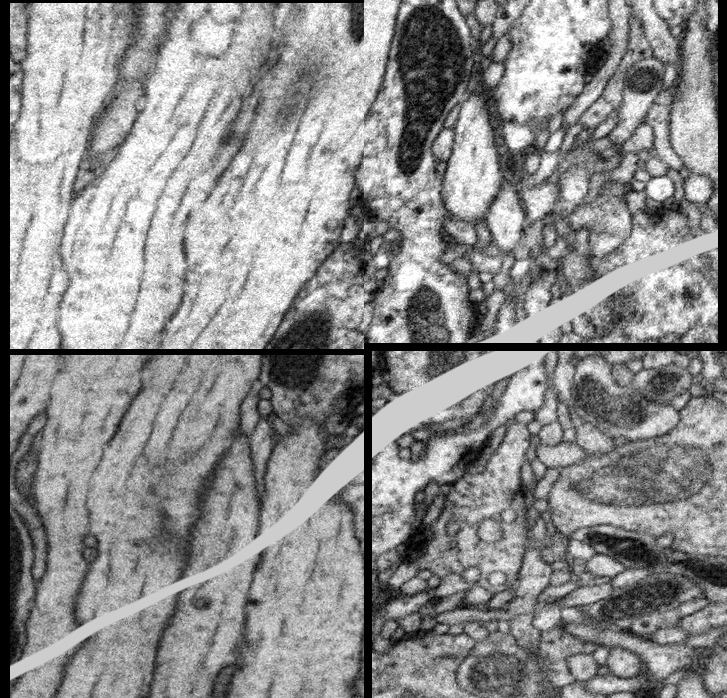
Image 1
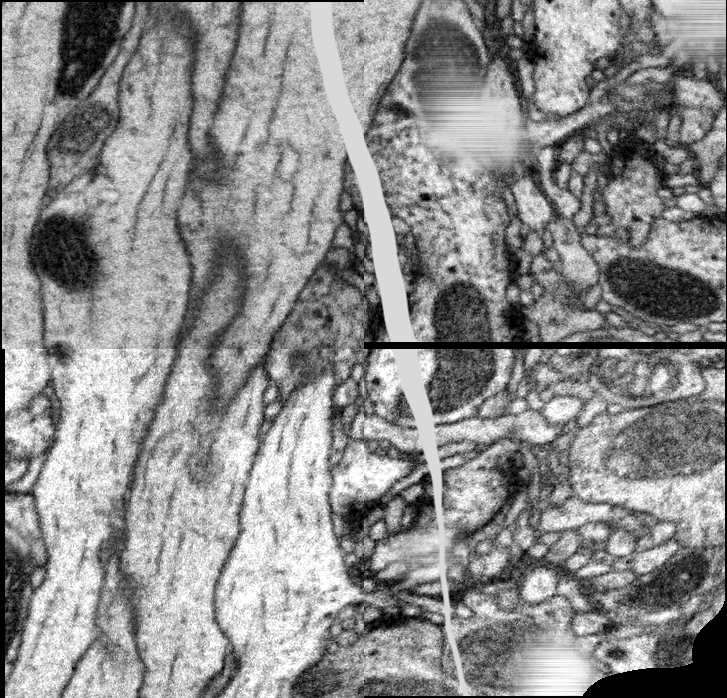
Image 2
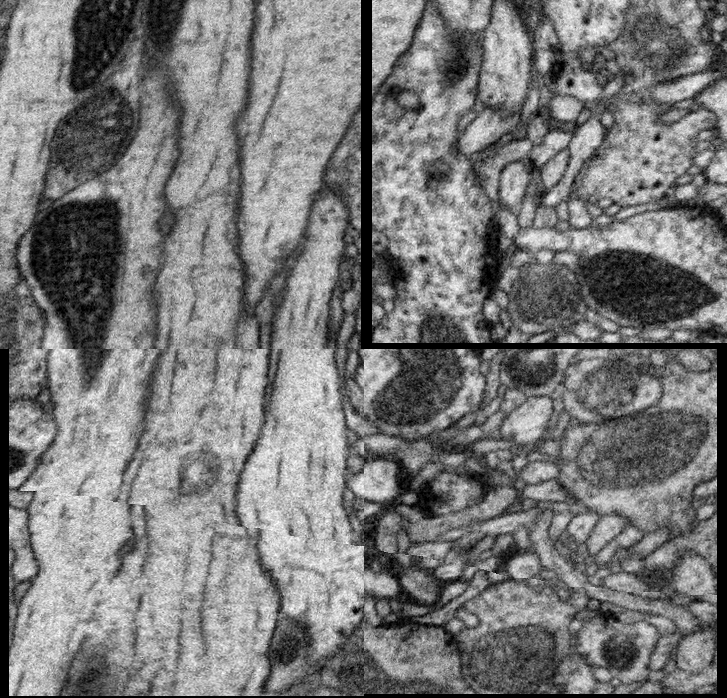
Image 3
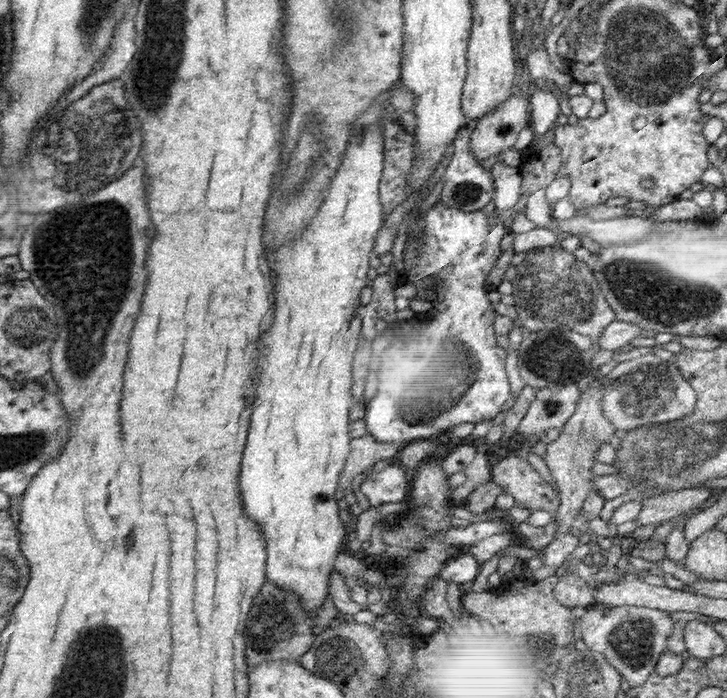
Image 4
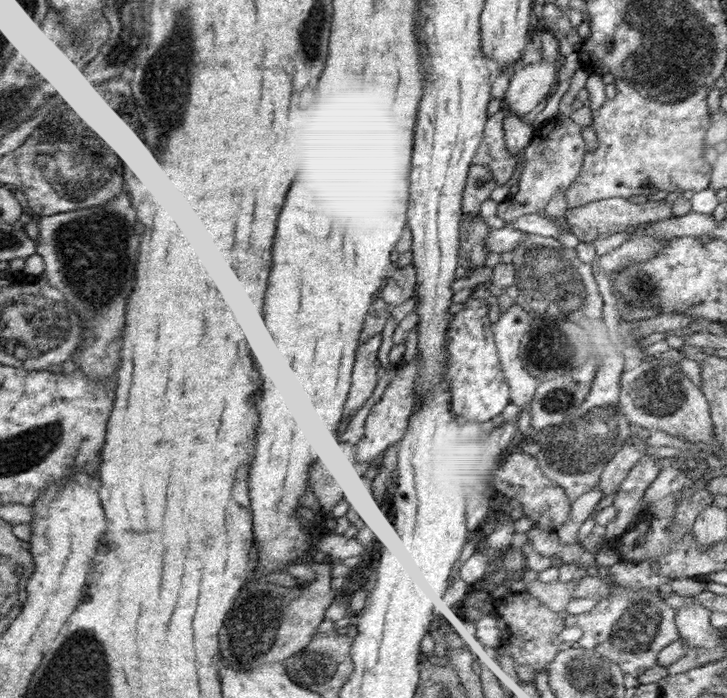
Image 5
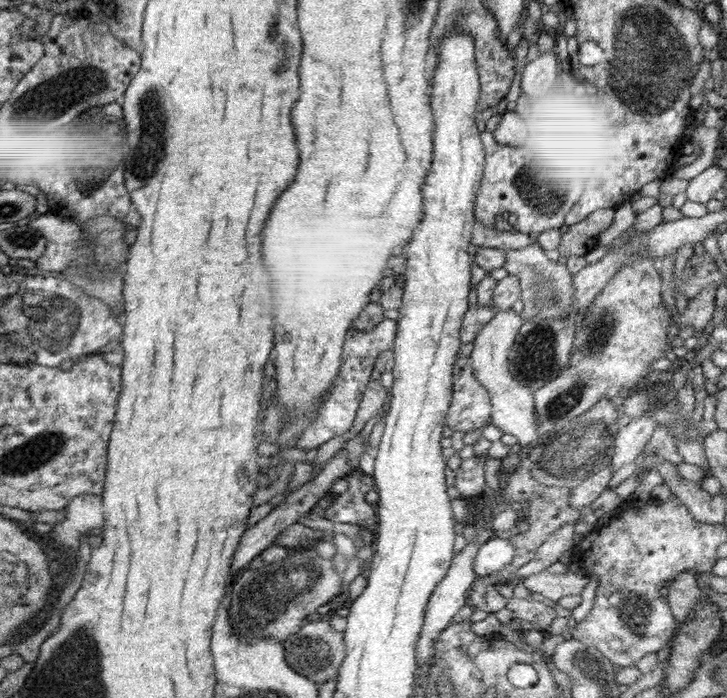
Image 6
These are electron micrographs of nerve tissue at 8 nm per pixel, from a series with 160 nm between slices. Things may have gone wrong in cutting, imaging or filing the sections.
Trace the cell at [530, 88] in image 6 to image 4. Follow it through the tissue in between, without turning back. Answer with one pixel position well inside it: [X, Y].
[495, 134]

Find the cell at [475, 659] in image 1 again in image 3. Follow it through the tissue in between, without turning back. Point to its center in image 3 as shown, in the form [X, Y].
[523, 633]

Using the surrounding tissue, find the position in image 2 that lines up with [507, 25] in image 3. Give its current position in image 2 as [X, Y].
[498, 34]

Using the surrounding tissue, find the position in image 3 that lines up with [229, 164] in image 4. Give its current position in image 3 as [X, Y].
[221, 153]

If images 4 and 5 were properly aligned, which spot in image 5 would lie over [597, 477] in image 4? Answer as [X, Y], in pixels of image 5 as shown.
[602, 473]

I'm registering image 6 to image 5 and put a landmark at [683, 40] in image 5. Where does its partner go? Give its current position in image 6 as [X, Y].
[662, 50]

